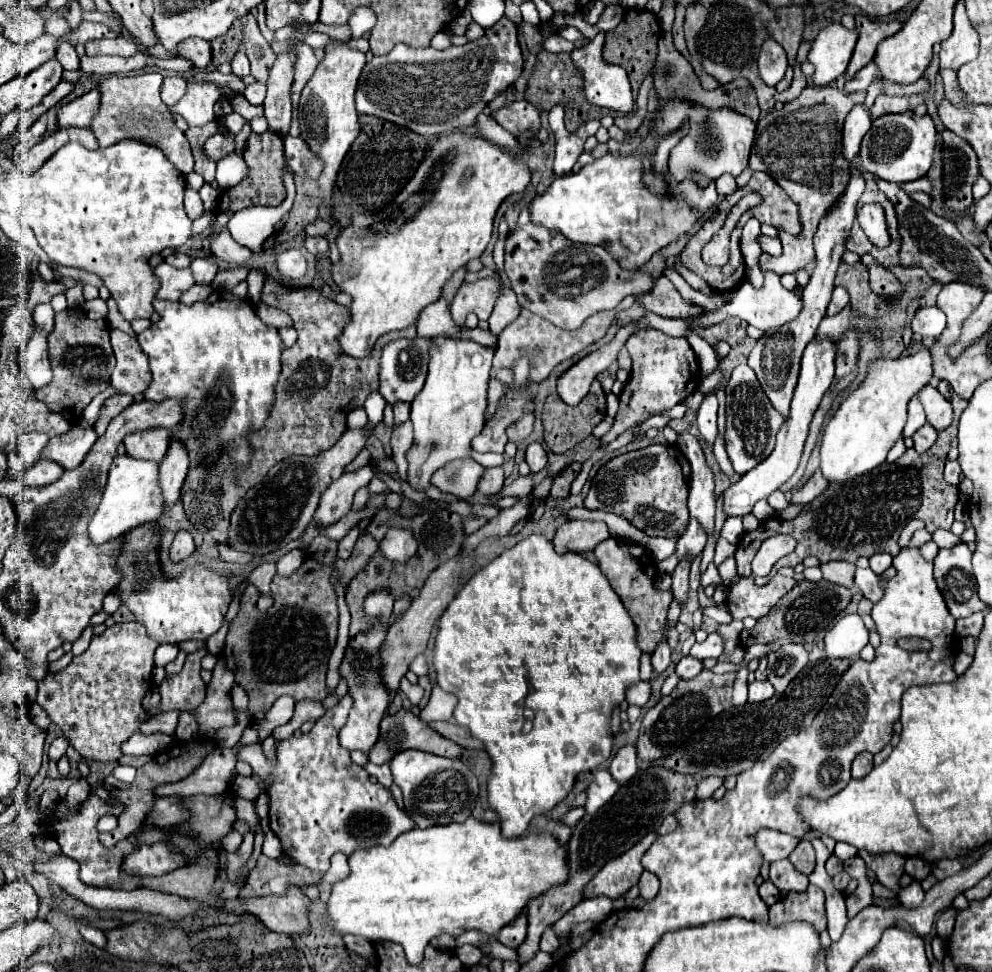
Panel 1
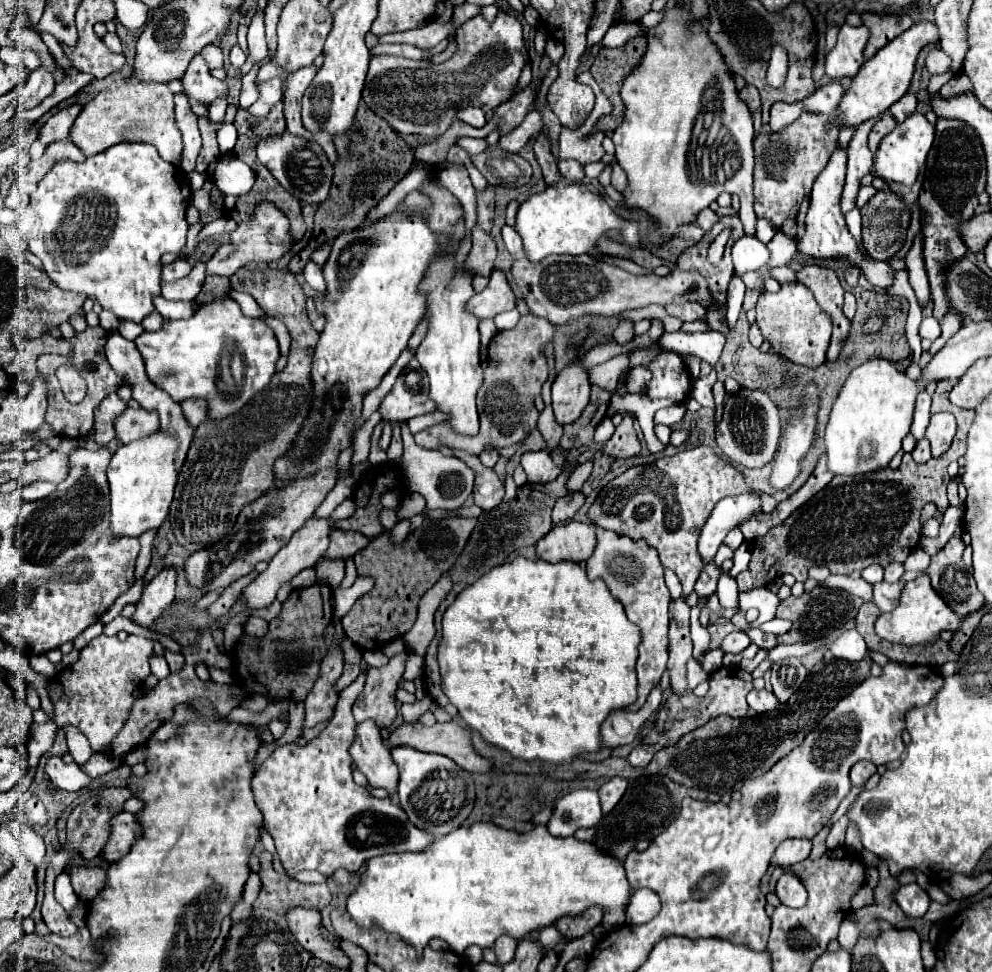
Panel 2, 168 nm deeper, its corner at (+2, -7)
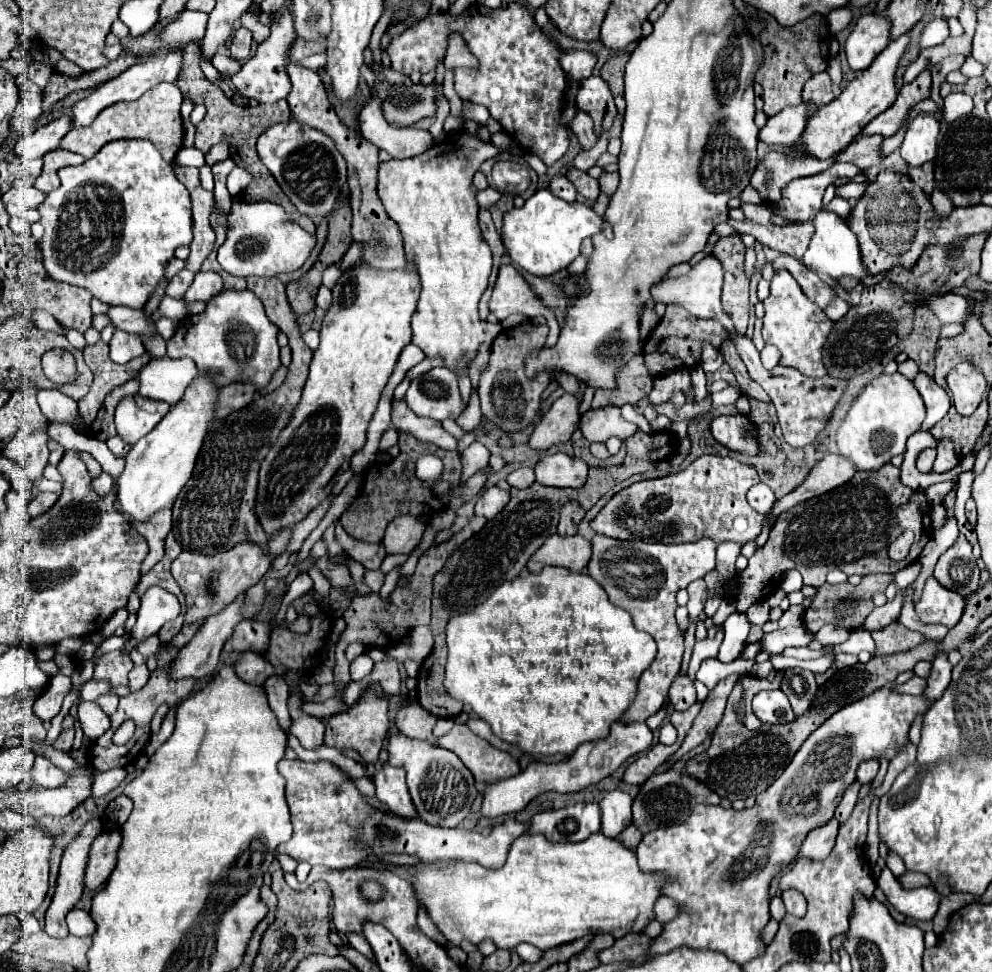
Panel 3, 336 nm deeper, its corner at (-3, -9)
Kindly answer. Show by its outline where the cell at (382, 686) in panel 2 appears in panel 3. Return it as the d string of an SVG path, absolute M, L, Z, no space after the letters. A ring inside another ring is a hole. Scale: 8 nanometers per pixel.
M368 693L348 713L334 715L326 721L324 745L340 751L354 749L366 763L372 763L378 761L378 753L382 749L382 741L386 735L388 735L388 697L376 697L374 693Z

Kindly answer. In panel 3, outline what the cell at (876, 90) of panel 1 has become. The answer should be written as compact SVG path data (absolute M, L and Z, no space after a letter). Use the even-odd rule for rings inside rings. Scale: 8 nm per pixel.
M838 163L824 173L794 179L788 183L786 189L782 189L782 199L774 203L772 209L786 219L794 219L800 223L808 221L822 209L822 195L826 187L836 179L852 179L854 175L858 175L858 167L854 167L852 163Z

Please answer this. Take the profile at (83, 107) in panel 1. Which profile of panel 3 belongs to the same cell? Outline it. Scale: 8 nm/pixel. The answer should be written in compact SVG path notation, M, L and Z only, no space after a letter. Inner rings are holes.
M60 117L44 127L38 127L32 135L22 137L14 153L18 159L42 159L48 151L54 151L60 145L60 139L70 131L70 119Z

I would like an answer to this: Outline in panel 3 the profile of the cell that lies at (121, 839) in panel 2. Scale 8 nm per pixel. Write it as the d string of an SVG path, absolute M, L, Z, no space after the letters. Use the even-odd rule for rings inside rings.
M118 831L102 833L98 835L98 839L94 839L94 847L90 849L90 859L84 875L84 887L88 891L96 891L110 877L110 871L116 867L118 847L120 847Z

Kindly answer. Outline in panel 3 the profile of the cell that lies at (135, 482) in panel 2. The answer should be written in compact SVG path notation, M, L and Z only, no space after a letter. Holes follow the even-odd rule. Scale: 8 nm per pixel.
M196 377L188 385L184 397L166 413L158 427L132 445L130 453L124 457L126 469L118 481L118 499L134 521L144 521L158 509L172 505L176 495L190 479L204 437L210 429L210 423L214 423L218 391L220 389L216 387L214 379Z

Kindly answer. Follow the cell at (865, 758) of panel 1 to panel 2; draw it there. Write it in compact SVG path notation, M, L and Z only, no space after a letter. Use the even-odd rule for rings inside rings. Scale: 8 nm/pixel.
M859 761L851 767L851 783L855 787L863 787L867 783L867 779L877 771L877 765L873 765L871 761Z

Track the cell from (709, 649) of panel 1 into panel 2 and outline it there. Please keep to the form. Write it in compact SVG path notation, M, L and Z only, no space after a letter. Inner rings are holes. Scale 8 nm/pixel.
M733 631L729 633L723 641L721 641L721 649L725 653L741 653L745 647L749 645L749 637L743 633L743 631Z

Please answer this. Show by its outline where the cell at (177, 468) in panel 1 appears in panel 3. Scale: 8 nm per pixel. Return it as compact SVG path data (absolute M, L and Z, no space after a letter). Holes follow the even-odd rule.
M120 329L114 331L110 341L110 359L116 363L128 363L132 357L140 357L144 353L142 339L138 335L124 333Z

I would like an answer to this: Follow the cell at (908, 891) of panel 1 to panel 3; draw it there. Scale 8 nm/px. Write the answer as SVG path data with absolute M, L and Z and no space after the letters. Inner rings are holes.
M884 867L882 871L878 879L878 887L882 887L888 901L906 917L930 921L938 911L940 895L934 891L934 887L918 887L906 891L900 887L900 883L896 881L896 877L888 867Z

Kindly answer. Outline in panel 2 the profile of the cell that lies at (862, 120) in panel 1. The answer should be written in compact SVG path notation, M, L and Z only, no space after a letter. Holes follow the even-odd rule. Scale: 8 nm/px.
M837 147L833 151L833 157L829 159L829 165L821 171L821 177L817 177L817 181L813 183L811 205L809 205L807 219L805 219L805 237L803 237L799 251L819 257L819 259L835 259L835 257L849 259L855 267L859 267L865 273L865 277L873 283L873 287L885 289L891 283L893 269L885 261L871 261L859 253L857 243L851 237L851 233L847 231L845 219L839 209L839 197L841 197L841 189L845 183L845 167L847 167L847 147Z

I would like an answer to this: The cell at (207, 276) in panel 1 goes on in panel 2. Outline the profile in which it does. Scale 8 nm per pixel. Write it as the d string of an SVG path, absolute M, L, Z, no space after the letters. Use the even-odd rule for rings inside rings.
M261 203L255 209L255 219L251 223L241 223L237 231L231 233L231 239L213 253L213 257L205 263L205 273L231 277L237 269L241 269L249 261L269 263L279 259L285 251L289 251L289 247L291 247L291 237L289 237L287 217L279 209L275 209L271 203Z

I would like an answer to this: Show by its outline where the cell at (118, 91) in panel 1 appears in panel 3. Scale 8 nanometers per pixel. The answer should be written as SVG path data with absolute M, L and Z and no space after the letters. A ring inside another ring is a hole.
M158 83L158 87L152 87L152 91L146 91L142 99L136 101L124 101L124 103L114 103L106 107L98 117L94 119L92 127L84 129L70 129L60 147L72 153L80 153L84 159L92 159L106 143L114 139L148 139L156 145L160 155L170 163L174 155L182 149L182 139L184 139L184 129L182 129L182 117L180 117L180 105L182 105L182 93L176 85L172 83Z

